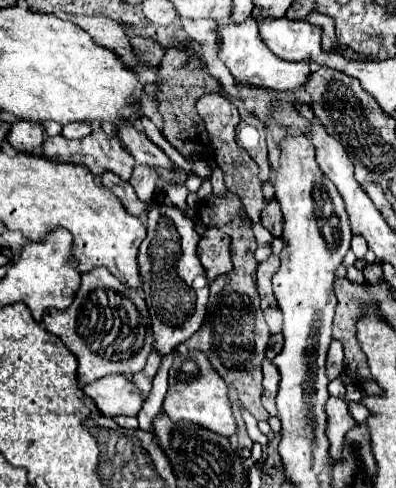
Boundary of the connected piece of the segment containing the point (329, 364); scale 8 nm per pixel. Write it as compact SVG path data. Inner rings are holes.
M332 341L330 349L328 349L328 357L326 357L326 371L328 371L328 379L336 379L342 371L344 371L344 353L342 353L342 343L340 341Z

